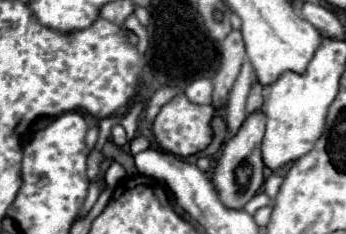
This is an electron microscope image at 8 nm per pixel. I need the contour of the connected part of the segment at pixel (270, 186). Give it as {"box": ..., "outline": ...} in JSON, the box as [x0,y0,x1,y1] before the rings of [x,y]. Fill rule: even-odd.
{"box":[263,176,283,200],"outline":[[[269,176],[269,178],[265,180],[265,184],[263,184],[263,192],[273,200],[273,198],[277,196],[277,192],[279,192],[281,182],[283,182],[281,176]]]}

